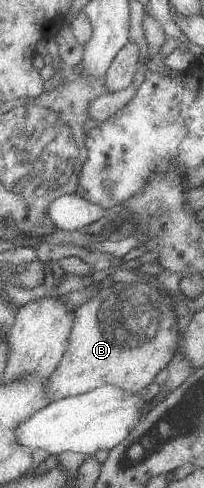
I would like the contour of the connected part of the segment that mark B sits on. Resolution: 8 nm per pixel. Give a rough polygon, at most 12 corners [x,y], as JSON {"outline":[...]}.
{"outline":[[150,281],[75,308],[52,402],[105,385],[138,393],[179,351]]}

